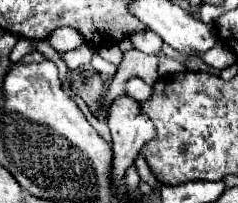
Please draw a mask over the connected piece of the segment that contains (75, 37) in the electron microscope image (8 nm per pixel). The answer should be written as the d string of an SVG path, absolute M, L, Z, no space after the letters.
M58 27L50 37L48 37L50 45L56 49L56 51L70 51L70 49L76 49L78 45L84 43L82 35L74 29L74 27Z

